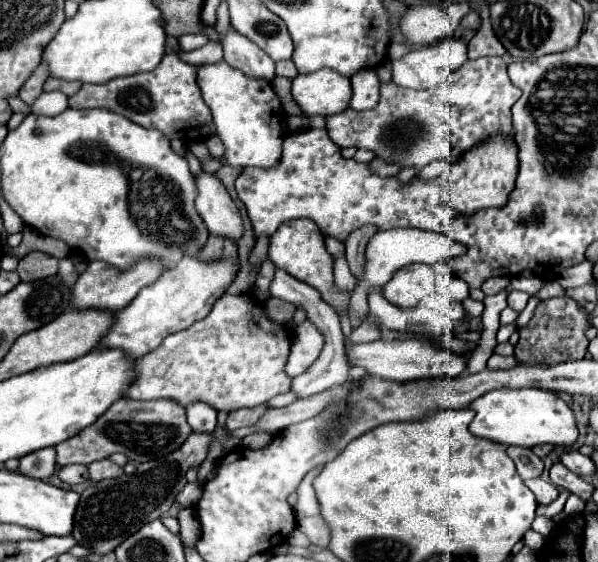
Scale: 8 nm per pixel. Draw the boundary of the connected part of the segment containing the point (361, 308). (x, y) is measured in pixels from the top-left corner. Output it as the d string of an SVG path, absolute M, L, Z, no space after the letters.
M387 229L387 231L377 231L367 247L365 247L365 263L363 263L363 271L357 277L357 285L353 289L351 295L351 313L355 317L355 321L367 313L367 291L369 289L377 289L383 287L391 275L411 263L425 263L425 265L435 265L439 261L447 261L451 257L457 257L465 251L463 245L451 241L449 237L443 237L441 233L431 233L431 231L423 231L423 229Z

